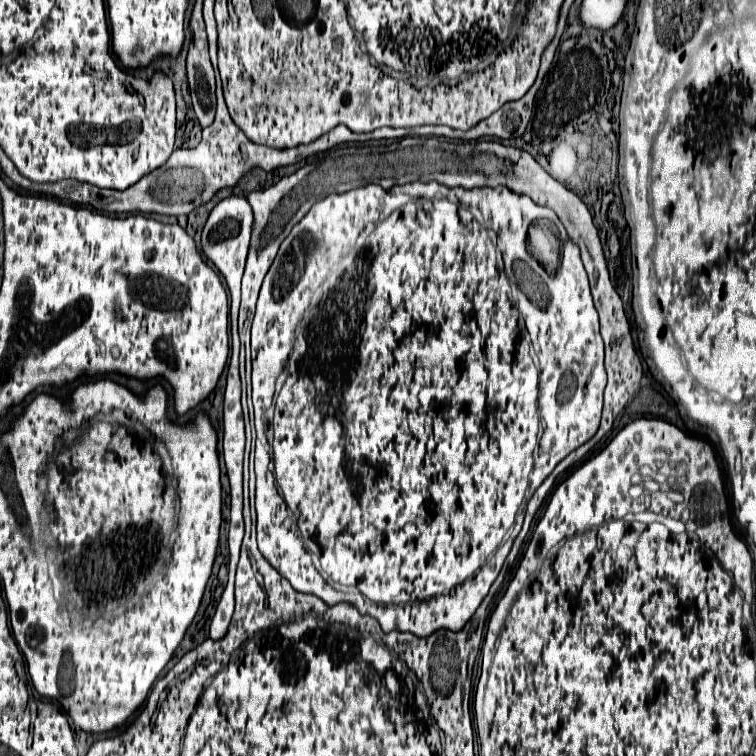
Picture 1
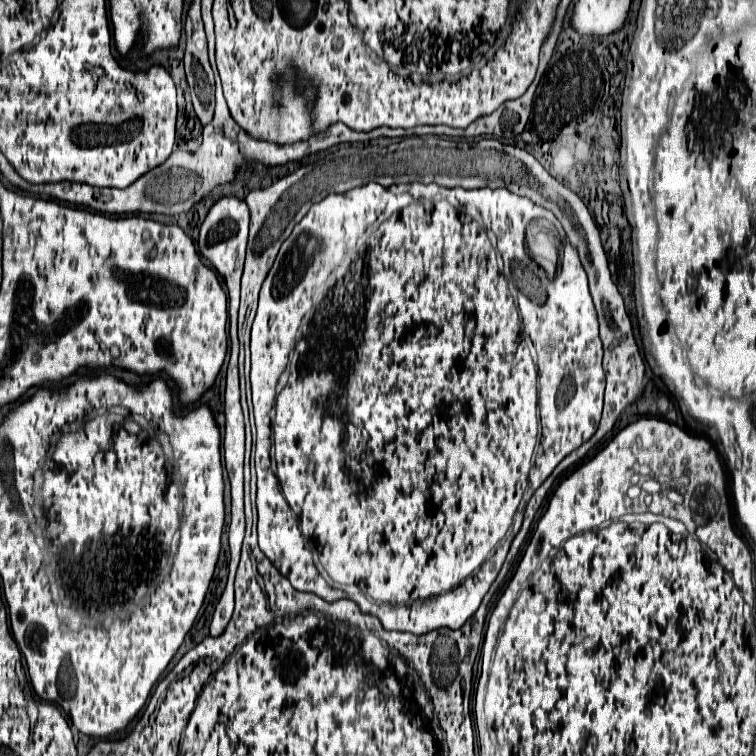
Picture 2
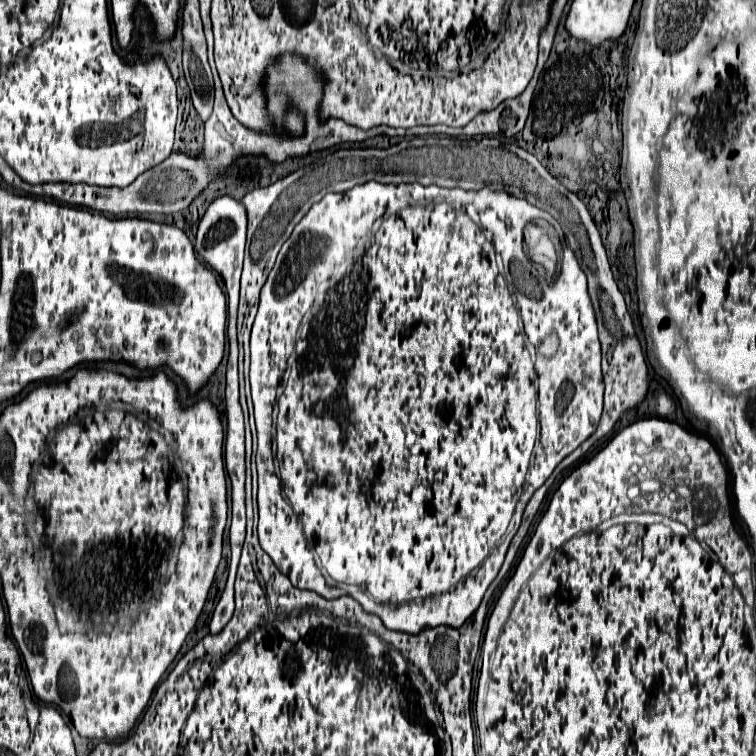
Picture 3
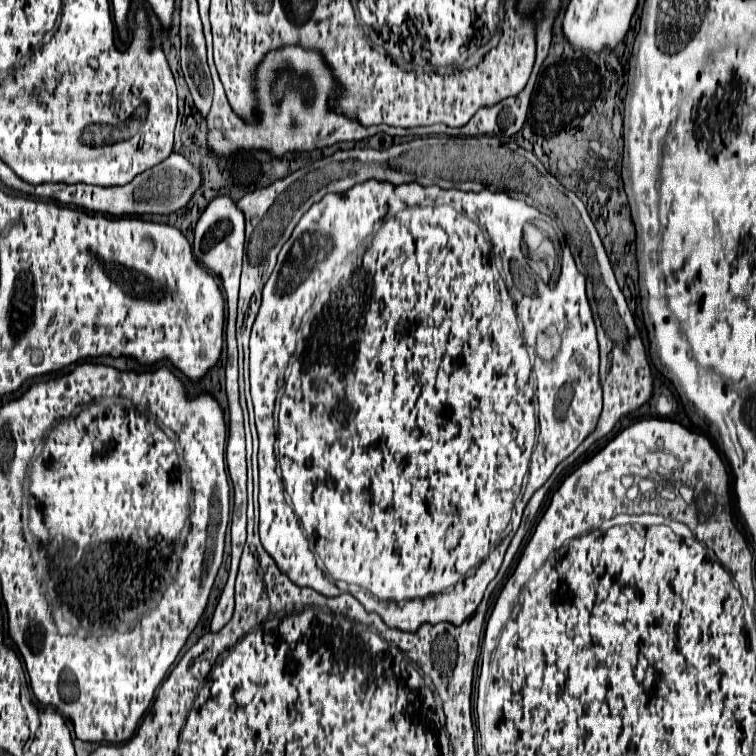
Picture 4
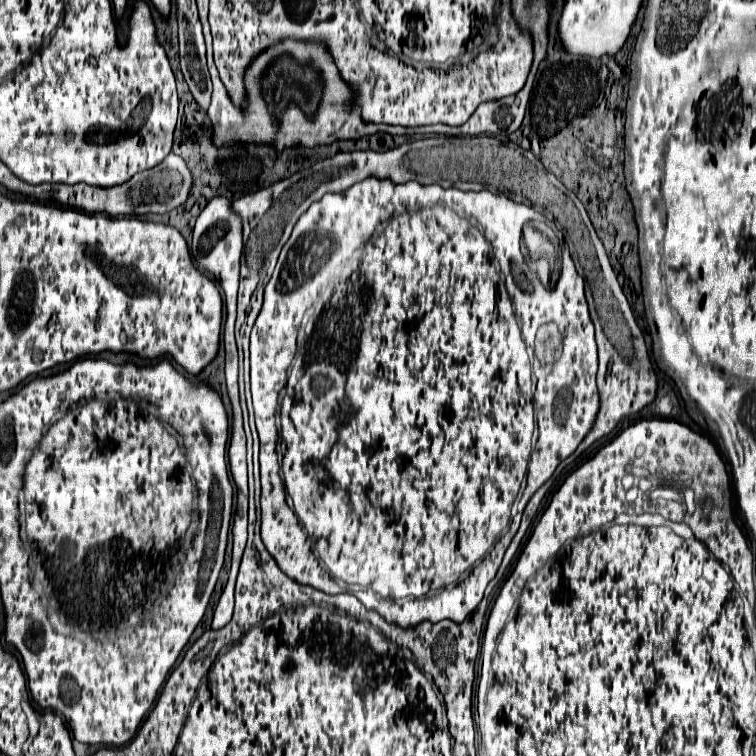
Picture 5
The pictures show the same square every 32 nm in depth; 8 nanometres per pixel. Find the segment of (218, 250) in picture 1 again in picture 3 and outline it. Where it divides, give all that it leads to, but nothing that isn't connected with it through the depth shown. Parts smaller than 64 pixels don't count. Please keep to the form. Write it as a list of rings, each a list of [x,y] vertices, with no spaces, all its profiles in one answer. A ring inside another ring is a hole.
[[[230,196],[216,198],[204,218],[200,220],[198,234],[196,234],[196,254],[202,256],[224,280],[226,294],[228,294],[228,312],[232,314],[238,306],[238,288],[240,288],[240,272],[242,272],[242,260],[244,260],[244,248],[246,248],[246,226],[248,216],[244,212],[244,204]]]

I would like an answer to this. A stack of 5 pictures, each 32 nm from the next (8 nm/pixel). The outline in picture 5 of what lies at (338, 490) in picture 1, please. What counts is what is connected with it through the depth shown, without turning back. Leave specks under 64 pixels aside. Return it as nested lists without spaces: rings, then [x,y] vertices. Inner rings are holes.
[[[366,178],[340,194],[324,194],[322,200],[314,202],[300,216],[290,240],[280,252],[274,274],[264,288],[264,304],[250,334],[250,386],[255,424],[260,436],[260,536],[266,550],[272,554],[272,558],[276,558],[278,568],[298,584],[312,586],[326,594],[354,594],[368,610],[376,610],[384,620],[398,624],[400,628],[414,628],[424,620],[462,622],[468,614],[476,610],[488,582],[496,576],[496,570],[520,526],[523,510],[530,498],[592,430],[596,412],[600,410],[596,386],[598,352],[594,340],[594,324],[588,312],[588,302],[584,298],[584,278],[578,276],[574,262],[562,262],[562,272],[554,288],[544,288],[536,276],[528,274],[528,264],[520,252],[520,240],[522,226],[530,220],[544,220],[544,216],[526,204],[510,200],[504,194],[492,194],[488,190],[444,190],[438,184],[422,186],[418,182],[392,184],[390,180],[378,178]],[[512,268],[522,268],[528,280],[532,278],[530,292],[524,292],[516,286]],[[548,322],[556,322],[556,326],[560,328],[562,354],[552,364],[542,364],[540,360],[534,360],[534,364],[530,364],[526,344],[522,342],[522,332],[532,336],[542,324]],[[284,386],[286,394],[279,399],[278,406],[278,392]],[[534,406],[539,436],[532,451]]]

